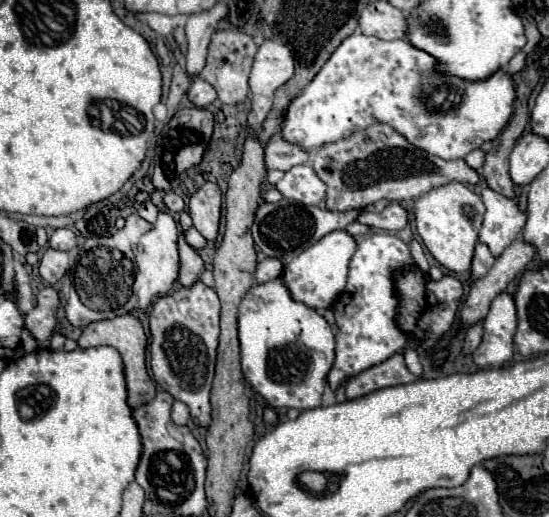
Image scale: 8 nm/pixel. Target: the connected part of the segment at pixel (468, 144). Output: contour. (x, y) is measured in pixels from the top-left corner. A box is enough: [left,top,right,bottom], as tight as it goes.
[283,33,515,159]

